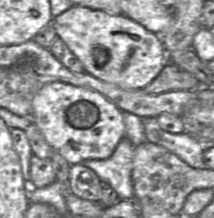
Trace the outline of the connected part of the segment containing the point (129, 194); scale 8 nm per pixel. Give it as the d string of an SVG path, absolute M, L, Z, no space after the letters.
M123 138L109 158L89 159L81 164L92 169L103 185L110 186L121 200L134 201L132 168L135 148L130 140Z

